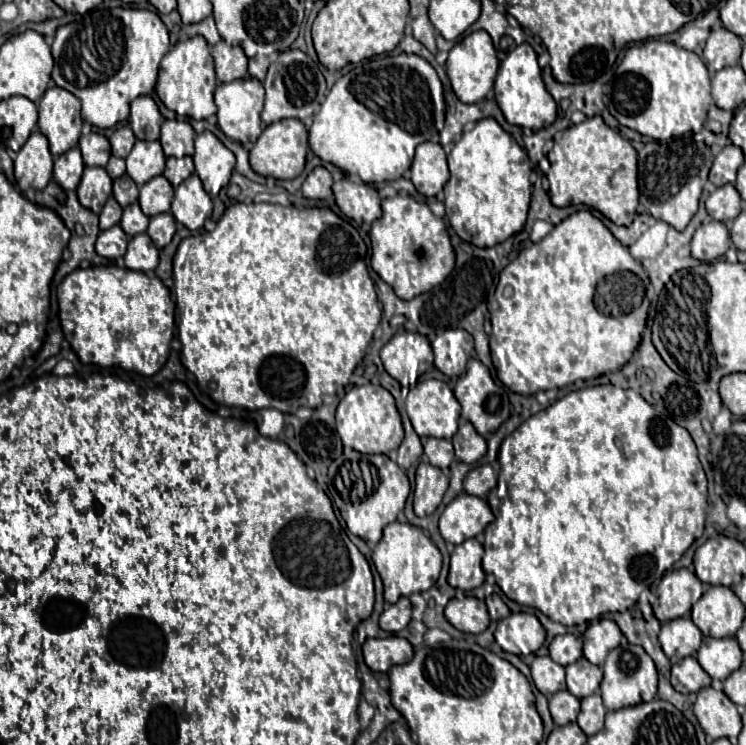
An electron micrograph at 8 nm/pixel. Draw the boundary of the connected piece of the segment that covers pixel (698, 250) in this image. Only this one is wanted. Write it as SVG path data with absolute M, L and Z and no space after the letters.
M703 222L691 240L691 256L701 262L713 262L725 256L729 246L729 232L723 222Z

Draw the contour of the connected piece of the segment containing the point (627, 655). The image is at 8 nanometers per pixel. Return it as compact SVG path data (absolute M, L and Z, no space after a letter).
M623 644L609 652L605 666L603 666L603 682L601 682L601 696L607 710L621 710L629 706L637 706L643 702L651 702L657 696L657 670L653 660L641 646Z

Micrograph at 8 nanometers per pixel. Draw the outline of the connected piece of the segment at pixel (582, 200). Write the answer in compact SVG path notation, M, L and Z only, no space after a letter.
M601 116L587 118L581 124L567 128L547 154L551 164L546 174L551 203L559 208L569 204L585 204L599 210L613 224L629 226L635 218L639 188L637 188L637 152L627 138L611 130Z

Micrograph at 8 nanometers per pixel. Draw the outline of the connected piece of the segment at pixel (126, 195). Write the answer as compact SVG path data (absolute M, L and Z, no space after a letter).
M123 174L121 178L113 180L113 198L119 202L121 208L125 208L125 206L137 202L139 188L127 174Z

